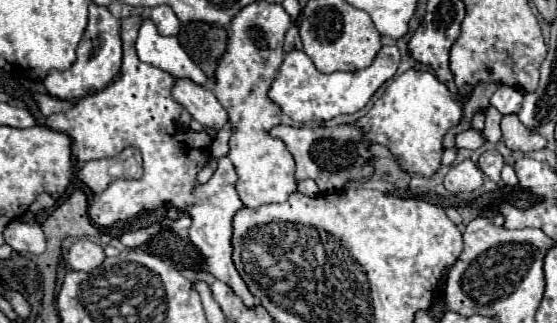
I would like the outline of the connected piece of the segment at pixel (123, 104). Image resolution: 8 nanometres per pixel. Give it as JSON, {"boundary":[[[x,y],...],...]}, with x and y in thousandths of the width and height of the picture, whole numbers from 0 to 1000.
{"boundary":[[[228,53],[217,65],[217,121],[221,121],[221,201],[217,201],[217,226],[214,238],[196,257],[189,276],[156,294],[149,307],[142,307],[135,319],[131,337],[117,344],[117,350],[102,350],[92,356],[84,368],[84,387],[99,406],[110,406],[117,418],[127,424],[127,467],[138,486],[138,498],[156,505],[178,486],[203,486],[210,480],[217,461],[242,449],[253,461],[257,474],[257,548],[246,560],[203,560],[181,604],[171,610],[171,622],[163,622],[160,635],[160,672],[171,697],[178,703],[199,703],[210,684],[239,684],[250,653],[275,653],[282,641],[289,641],[293,628],[311,635],[325,653],[336,653],[346,672],[346,697],[339,709],[339,740],[350,765],[357,765],[357,777],[368,789],[372,802],[372,833],[375,845],[382,845],[390,864],[397,864],[400,876],[408,876],[433,926],[443,950],[458,944],[458,920],[451,913],[451,901],[443,895],[440,870],[433,864],[433,851],[425,845],[425,833],[418,827],[418,759],[415,759],[415,728],[418,728],[418,666],[436,641],[433,610],[425,604],[425,536],[418,523],[418,505],[400,486],[393,492],[393,517],[386,529],[386,542],[368,567],[357,573],[350,560],[354,536],[375,505],[379,474],[375,474],[375,449],[379,449],[379,424],[364,406],[325,406],[318,393],[318,372],[329,341],[329,331],[307,307],[307,269],[311,269],[311,238],[300,220],[289,220],[285,207],[271,207],[268,195],[250,189],[246,158],[242,158],[242,121],[246,121],[246,96],[253,84],[257,53]]]}

